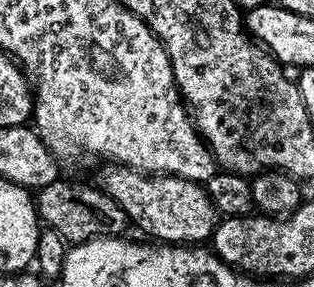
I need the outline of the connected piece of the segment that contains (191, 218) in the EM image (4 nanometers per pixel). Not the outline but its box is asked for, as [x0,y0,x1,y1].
[99,163,222,245]

